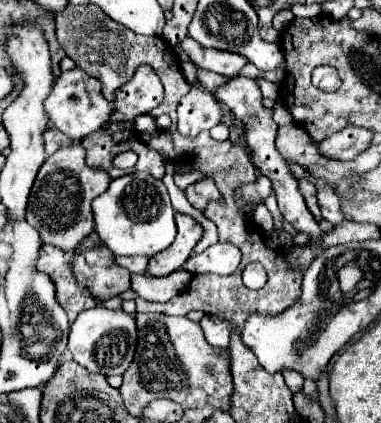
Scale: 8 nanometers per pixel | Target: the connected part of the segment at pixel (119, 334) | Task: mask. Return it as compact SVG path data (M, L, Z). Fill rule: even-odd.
M95 306L77 316L71 324L69 332L69 352L75 362L85 366L89 372L111 376L125 374L129 364L133 362L133 354L137 348L137 324L133 314L125 314L123 310L109 310L103 306Z

